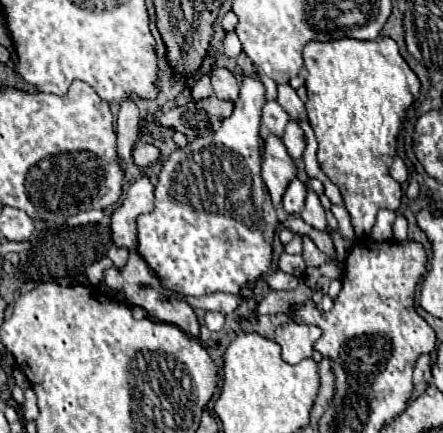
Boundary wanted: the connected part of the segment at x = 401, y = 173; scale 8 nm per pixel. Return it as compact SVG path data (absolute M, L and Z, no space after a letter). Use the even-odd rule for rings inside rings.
M400 157L394 159L394 165L392 165L392 169L390 169L390 175L392 175L396 181L400 181L400 183L406 181L406 177L408 177L408 169L406 169L406 165L404 165L404 161L402 161Z

